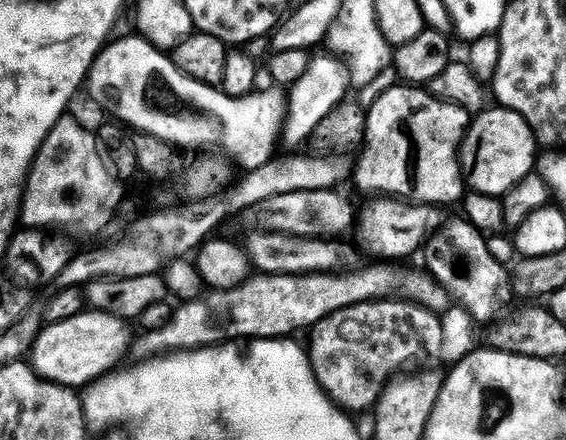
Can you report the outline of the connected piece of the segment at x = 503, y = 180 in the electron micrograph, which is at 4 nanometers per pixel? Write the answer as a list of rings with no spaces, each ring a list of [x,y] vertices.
[[[500,105],[490,106],[470,122],[461,142],[459,158],[464,182],[469,183],[474,192],[489,196],[506,196],[534,172],[533,161],[537,157],[539,144],[532,128],[518,113]]]

